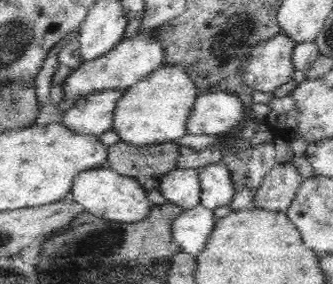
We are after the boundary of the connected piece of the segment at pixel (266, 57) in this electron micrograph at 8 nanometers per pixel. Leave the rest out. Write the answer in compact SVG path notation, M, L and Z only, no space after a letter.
M282 33L264 43L254 52L242 76L254 90L272 93L292 80L297 70L294 54L299 42Z

